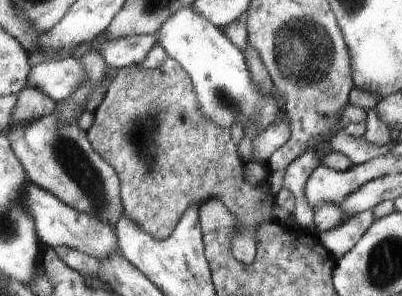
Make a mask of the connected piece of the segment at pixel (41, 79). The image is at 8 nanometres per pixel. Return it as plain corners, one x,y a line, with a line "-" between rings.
65,57
59,61
48,61
32,66
27,75
25,88
35,87
43,91
43,95
59,103
73,95
83,83
87,83
87,75
81,63
73,57

